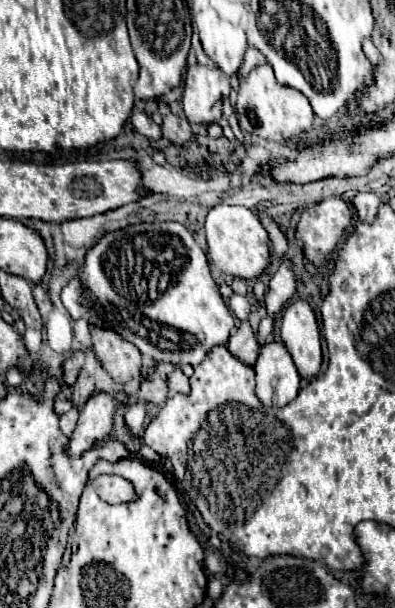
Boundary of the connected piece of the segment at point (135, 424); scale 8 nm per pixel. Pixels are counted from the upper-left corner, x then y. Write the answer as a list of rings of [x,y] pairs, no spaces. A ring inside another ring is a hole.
[[[134,403],[134,405],[128,407],[124,419],[126,419],[126,425],[128,425],[128,429],[132,431],[132,435],[138,435],[138,433],[140,433],[140,429],[142,429],[142,425],[144,425],[144,417],[146,417],[144,405]]]

